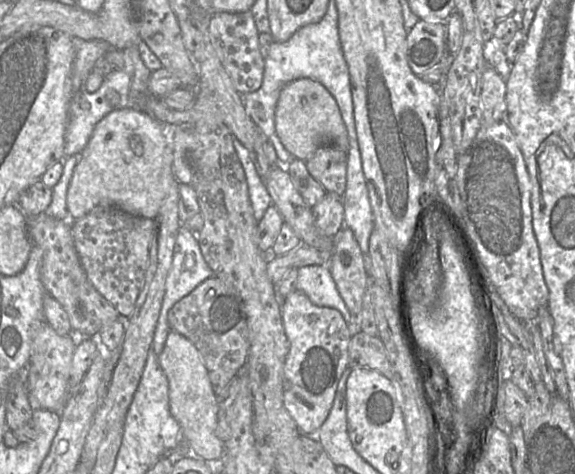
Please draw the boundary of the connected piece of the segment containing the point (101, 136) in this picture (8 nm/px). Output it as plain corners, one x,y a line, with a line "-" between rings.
134,108
112,111
97,124
88,145
79,155
67,194
70,220
84,217
97,206
112,206
134,216
155,219
170,179
175,178
172,162
172,138
163,123

